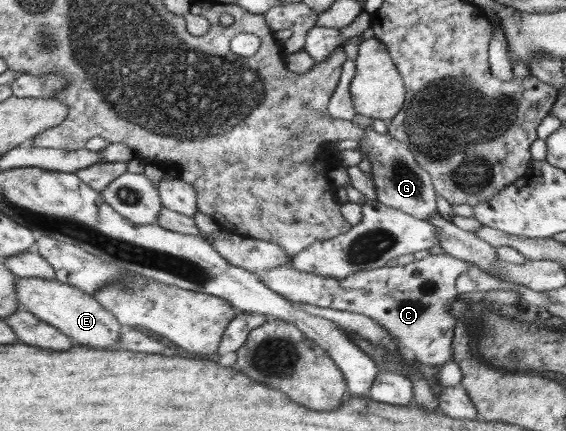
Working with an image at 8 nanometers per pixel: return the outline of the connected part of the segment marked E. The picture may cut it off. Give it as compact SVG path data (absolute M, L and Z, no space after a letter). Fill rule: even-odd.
M16 278L16 293L22 309L67 335L74 343L92 349L117 349L123 325L96 298L73 285L55 279Z

